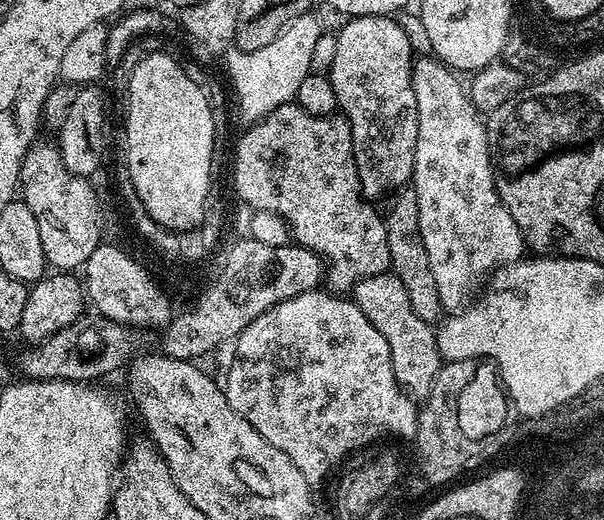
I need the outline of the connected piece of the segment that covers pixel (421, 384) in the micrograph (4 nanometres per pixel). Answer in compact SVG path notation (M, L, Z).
M389 271L369 276L354 285L352 289L354 304L362 311L364 318L384 334L384 342L388 342L388 350L392 354L392 370L396 374L396 382L403 392L415 401L425 401L430 392L432 382L444 363L438 353L438 338L435 329L412 310L408 292L398 276Z

